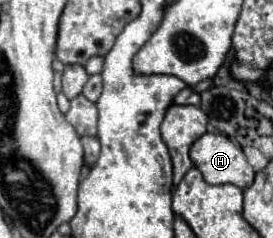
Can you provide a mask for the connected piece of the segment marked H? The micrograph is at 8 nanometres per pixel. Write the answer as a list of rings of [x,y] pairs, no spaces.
[[[206,133],[200,139],[196,139],[190,147],[190,159],[192,163],[200,169],[200,173],[204,175],[206,183],[210,185],[222,185],[222,183],[232,183],[240,189],[250,187],[250,183],[254,181],[254,169],[252,165],[246,161],[246,155],[242,151],[242,147],[234,145],[226,135],[222,133]]]

